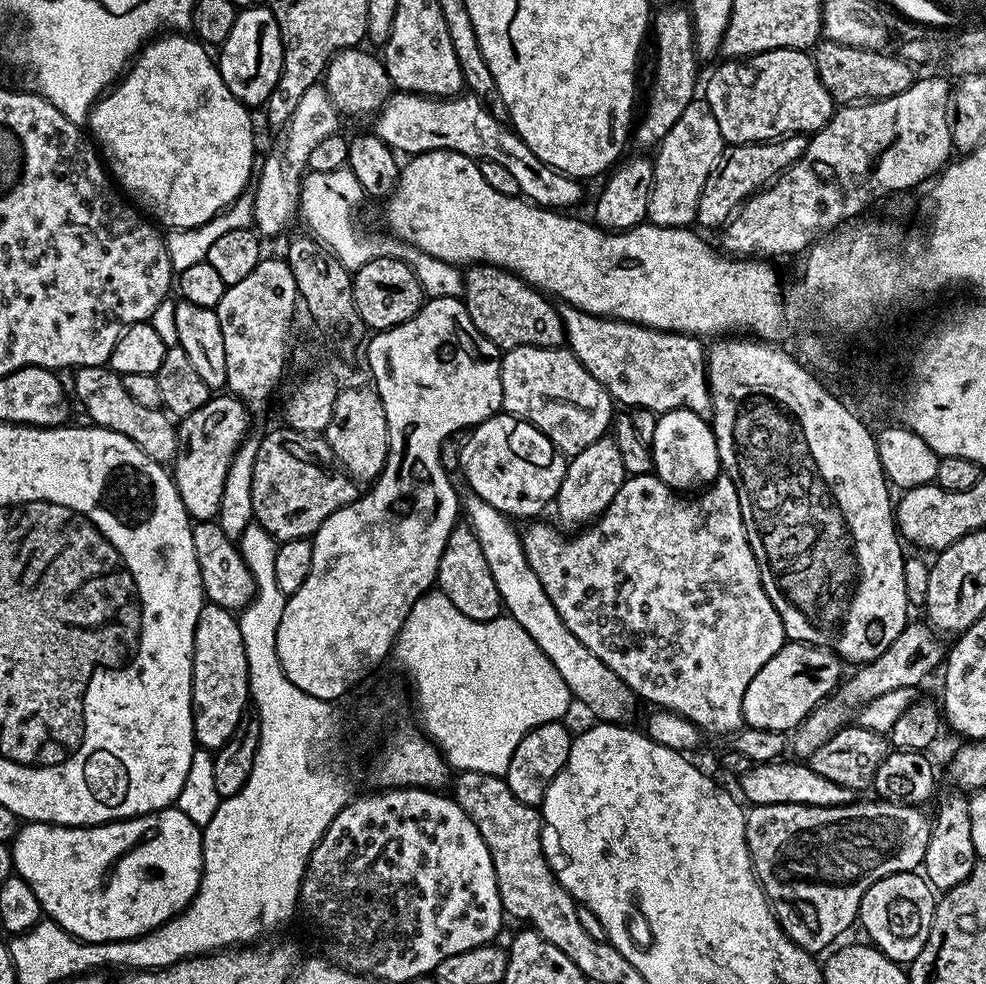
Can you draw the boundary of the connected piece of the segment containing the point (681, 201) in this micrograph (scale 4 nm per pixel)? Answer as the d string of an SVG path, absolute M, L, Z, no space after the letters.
M703 98L692 100L690 106L682 110L682 118L674 122L670 134L666 134L666 138L662 138L655 149L648 220L663 228L689 227L696 219L702 186L706 186L706 178L710 178L725 147L722 130L718 130L718 118L714 118L708 101Z

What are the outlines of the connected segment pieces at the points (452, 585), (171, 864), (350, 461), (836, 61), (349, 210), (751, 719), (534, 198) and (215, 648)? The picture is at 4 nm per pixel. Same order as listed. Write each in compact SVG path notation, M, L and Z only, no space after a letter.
M467 523L456 525L447 540L446 550L443 551L442 558L439 560L436 586L440 592L446 594L446 598L449 598L462 614L475 621L492 621L503 613L497 583L494 582L490 566L483 557L482 546Z
M177 806L163 808L157 812L148 812L145 816L131 816L129 820L112 820L109 824L89 824L86 828L75 828L65 824L24 822L17 827L16 835L12 837L10 843L15 875L21 876L30 886L30 890L34 890L40 903L41 913L58 926L62 926L62 930L66 930L72 936L77 936L86 944L105 944L111 940L132 940L136 936L162 927L167 920L173 920L188 907L188 904L198 894L200 879L204 876L202 828L192 822Z
M375 387L344 388L336 394L334 410L328 423L326 439L341 468L357 482L375 481L388 457L386 410Z
M824 38L815 45L811 57L816 63L818 78L822 78L822 86L826 86L832 101L840 106L885 100L894 94L902 94L914 79L913 65L875 48L855 48L853 44L839 44Z
M345 166L338 170L330 170L330 174L318 174L308 172L300 186L299 215L304 215L304 220L313 228L315 239L319 240L328 251L344 263L345 268L355 270L361 268L366 262L370 262L376 256L389 256L405 260L412 267L418 282L424 288L425 297L437 300L438 298L461 299L464 295L464 278L461 269L454 264L448 264L444 260L434 258L425 252L419 252L412 245L403 240L383 234L375 240L367 236L356 225L356 211L360 203L365 203L366 197L362 186L358 186L358 178Z
M785 642L778 654L750 678L750 686L746 686L746 695L742 698L744 724L758 730L791 733L831 692L836 691L836 685L842 680L840 667L840 657L826 648Z
M397 91L379 112L375 113L376 128L374 134L393 153L405 152L405 157L421 156L423 152L457 152L463 156L470 157L477 162L489 160L499 162L506 166L506 171L514 177L520 187L520 196L523 199L536 204L539 208L551 208L553 210L572 210L572 207L584 196L584 188L575 176L568 176L552 168L538 154L526 146L526 142L511 127L500 125L501 117L490 109L473 94L457 94L447 98L438 96L420 96L417 92Z
M205 603L204 609L198 614L192 651L192 706L194 709L192 729L196 731L197 745L201 749L209 750L221 748L234 734L249 704L248 663L239 619L222 606Z

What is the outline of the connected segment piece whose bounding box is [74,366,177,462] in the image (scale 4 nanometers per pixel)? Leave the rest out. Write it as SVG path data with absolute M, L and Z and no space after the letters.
M86 366L75 369L76 396L89 416L91 423L98 428L122 434L130 438L152 460L172 462L176 459L176 429L173 417L167 411L150 406L141 406L126 394L126 386L118 372L108 366Z

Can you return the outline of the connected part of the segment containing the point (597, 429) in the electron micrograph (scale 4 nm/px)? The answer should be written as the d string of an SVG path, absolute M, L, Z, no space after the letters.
M567 347L509 348L500 357L500 377L503 411L529 420L565 457L574 457L586 446L605 439L614 423L612 395Z

